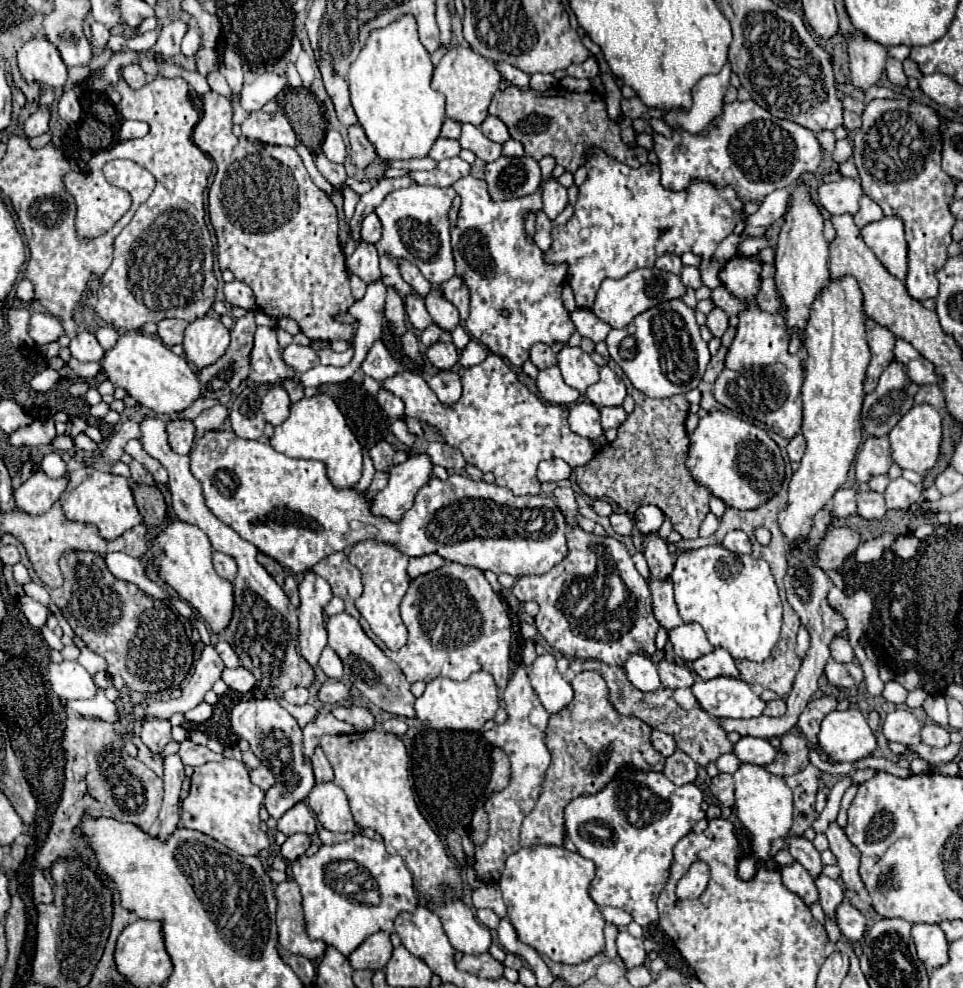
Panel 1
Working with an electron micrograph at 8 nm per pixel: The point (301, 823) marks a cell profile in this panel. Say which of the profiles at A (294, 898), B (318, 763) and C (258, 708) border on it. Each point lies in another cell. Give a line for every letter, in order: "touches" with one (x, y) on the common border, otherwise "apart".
A: apart
B: apart
C: touches (290, 808)

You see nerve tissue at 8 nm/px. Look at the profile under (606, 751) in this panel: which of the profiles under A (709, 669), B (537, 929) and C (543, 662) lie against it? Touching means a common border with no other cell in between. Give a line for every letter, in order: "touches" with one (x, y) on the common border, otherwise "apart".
A: apart
B: touches (542, 845)
C: touches (568, 704)

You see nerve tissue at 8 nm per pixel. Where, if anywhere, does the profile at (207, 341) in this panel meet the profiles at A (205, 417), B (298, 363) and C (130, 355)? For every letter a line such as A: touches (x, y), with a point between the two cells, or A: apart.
A: apart
B: apart
C: touches (189, 363)

